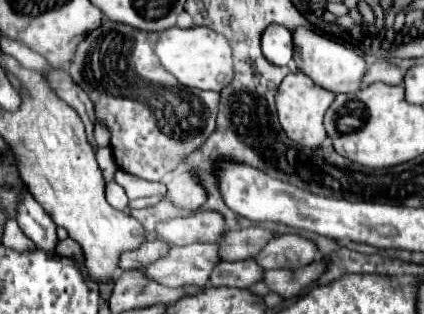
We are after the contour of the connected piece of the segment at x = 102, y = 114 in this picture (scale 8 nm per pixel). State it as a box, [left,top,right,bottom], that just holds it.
[69,19,219,181]

